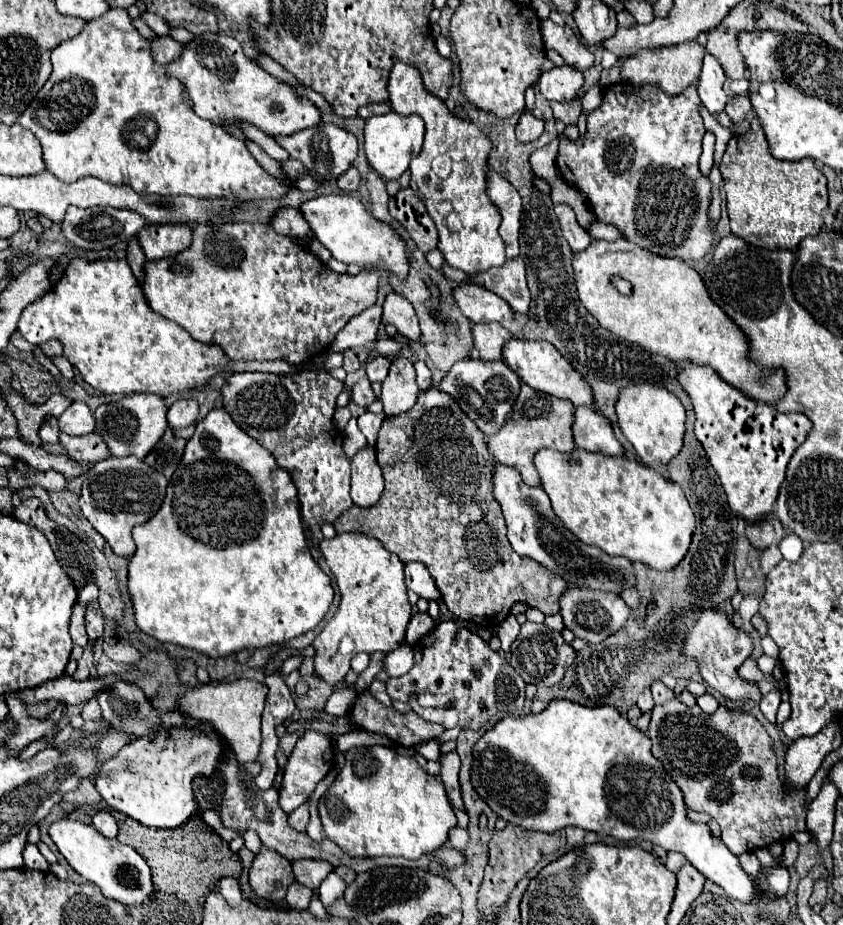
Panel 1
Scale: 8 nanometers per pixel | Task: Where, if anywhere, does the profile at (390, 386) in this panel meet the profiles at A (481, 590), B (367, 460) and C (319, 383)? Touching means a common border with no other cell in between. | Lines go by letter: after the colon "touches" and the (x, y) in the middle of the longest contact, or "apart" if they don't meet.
A: touches (405, 411)
B: apart
C: apart

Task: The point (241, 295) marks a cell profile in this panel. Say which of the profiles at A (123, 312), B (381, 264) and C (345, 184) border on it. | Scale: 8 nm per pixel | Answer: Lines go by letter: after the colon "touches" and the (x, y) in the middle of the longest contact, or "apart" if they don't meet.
A: touches (185, 329)
B: touches (372, 268)
C: apart

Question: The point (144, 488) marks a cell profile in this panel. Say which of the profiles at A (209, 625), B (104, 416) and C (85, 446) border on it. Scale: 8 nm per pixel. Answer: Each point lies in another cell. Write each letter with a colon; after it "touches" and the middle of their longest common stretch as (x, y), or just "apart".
A: touches (146, 520)
B: touches (128, 455)
C: touches (100, 461)

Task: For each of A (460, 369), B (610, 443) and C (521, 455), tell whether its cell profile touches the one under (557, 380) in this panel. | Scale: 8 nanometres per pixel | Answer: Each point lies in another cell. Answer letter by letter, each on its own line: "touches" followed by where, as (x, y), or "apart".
A: touches (513, 371)
B: touches (587, 406)
C: touches (548, 393)

